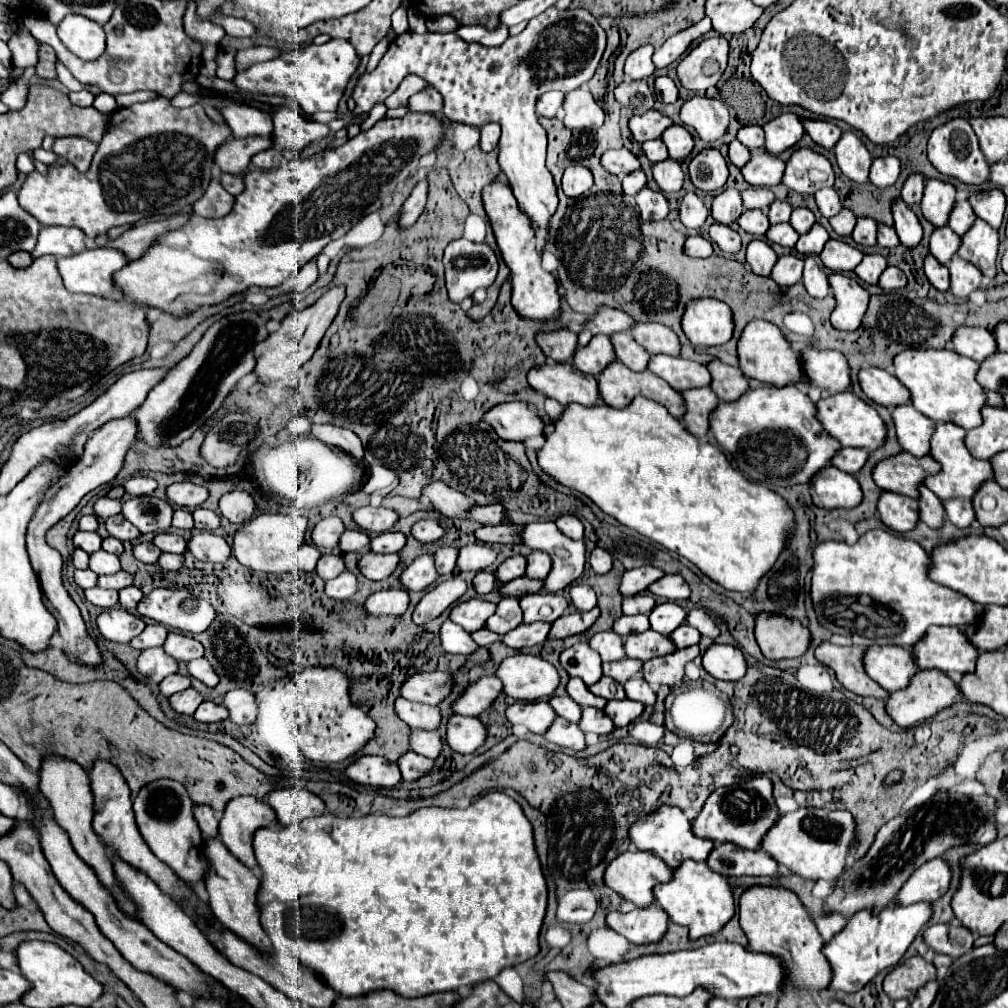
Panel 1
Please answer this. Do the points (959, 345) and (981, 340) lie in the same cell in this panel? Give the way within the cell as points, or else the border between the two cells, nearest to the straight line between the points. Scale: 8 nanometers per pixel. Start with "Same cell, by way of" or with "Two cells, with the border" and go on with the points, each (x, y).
Same cell, by way of (970, 342)

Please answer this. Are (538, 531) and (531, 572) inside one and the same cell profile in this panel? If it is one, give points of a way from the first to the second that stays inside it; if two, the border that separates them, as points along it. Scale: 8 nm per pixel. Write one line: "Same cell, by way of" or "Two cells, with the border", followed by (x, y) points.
Two cells, with the border (533, 551), (540, 550), (541, 552), (546, 552), (551, 557), (551, 571), (549, 572), (549, 575), (547, 576), (547, 578), (545, 578), (544, 581)

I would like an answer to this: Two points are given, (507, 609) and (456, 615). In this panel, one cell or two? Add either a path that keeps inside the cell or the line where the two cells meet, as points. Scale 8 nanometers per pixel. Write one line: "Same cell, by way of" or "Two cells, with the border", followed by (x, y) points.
Two cells, with the border (485, 627), (485, 622), (489, 619), (489, 616), (492, 616), (495, 613), (495, 610), (497, 609), (496, 603)

